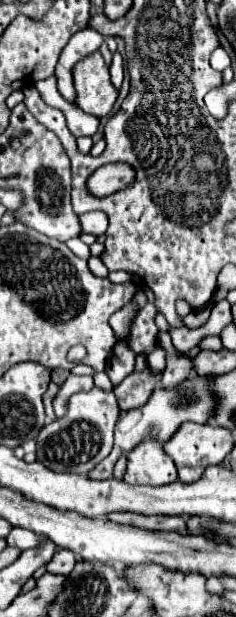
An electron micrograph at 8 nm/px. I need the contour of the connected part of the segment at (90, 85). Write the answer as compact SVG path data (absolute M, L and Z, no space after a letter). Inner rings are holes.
M95 52L73 68L73 86L75 86L75 104L83 112L103 118L113 110L113 104L119 96L119 90L111 84L109 68L101 56Z

